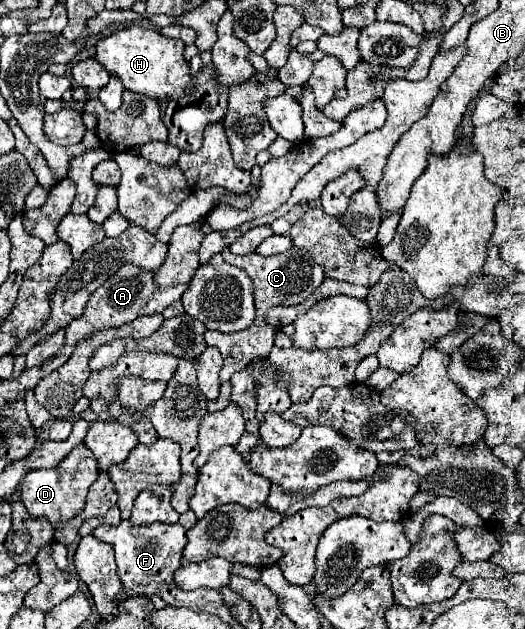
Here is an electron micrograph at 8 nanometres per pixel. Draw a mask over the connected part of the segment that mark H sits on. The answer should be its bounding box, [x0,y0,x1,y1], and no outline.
[96,25,192,99]

